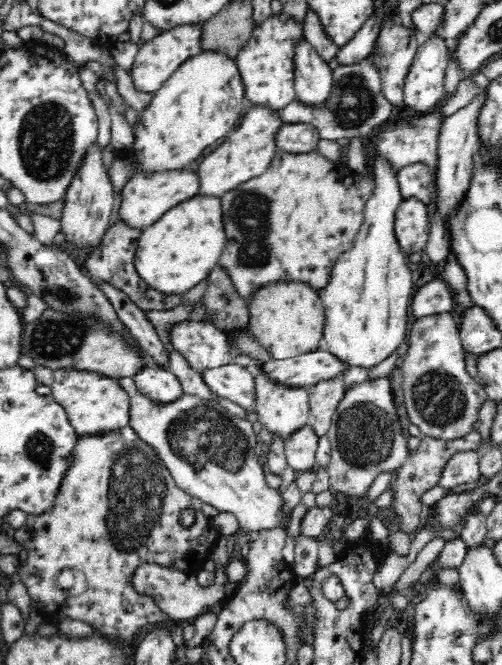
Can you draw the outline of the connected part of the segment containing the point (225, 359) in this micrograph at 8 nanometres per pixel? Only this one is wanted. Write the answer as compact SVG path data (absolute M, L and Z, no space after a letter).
M186 320L174 324L170 339L194 370L220 368L232 362L229 333L212 323Z

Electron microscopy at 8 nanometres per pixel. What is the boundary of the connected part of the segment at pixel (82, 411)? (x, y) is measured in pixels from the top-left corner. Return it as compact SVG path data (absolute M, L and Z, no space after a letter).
M36 365L33 371L38 385L48 385L51 395L64 407L76 434L100 433L129 424L130 393L122 387L120 379L102 375L92 369L51 369Z

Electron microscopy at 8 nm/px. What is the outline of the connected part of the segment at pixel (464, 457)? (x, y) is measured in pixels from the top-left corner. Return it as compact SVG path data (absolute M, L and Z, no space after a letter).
M478 451L457 452L444 468L440 486L449 490L459 485L479 480L482 475L479 470L480 453Z

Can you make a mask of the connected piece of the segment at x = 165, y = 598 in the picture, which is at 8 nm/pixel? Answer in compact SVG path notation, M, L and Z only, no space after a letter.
M145 562L129 575L129 583L140 595L152 598L162 610L162 613L166 613L174 620L188 620L190 622L183 629L182 635L184 642L187 643L194 636L194 624L192 621L198 616L208 613L209 608L219 600L226 599L224 592L226 592L226 586L230 584L230 579L226 576L226 573L218 573L215 576L215 583L206 588L197 581L196 573L154 562Z

